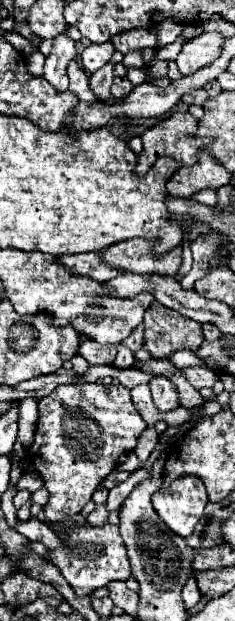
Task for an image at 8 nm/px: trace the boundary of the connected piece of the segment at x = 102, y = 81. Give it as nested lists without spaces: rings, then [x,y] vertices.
[[[116,51],[116,53],[112,55],[112,59],[108,61],[108,65],[104,65],[102,69],[98,69],[96,73],[90,75],[90,81],[88,81],[88,83],[90,83],[92,93],[96,93],[96,99],[98,99],[98,101],[108,101],[108,99],[110,99],[112,69],[114,69],[114,65],[122,63],[122,59],[124,59],[124,55]]]

